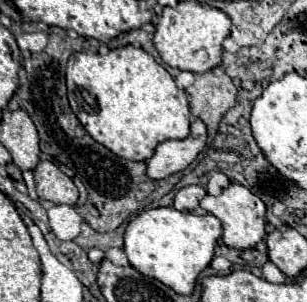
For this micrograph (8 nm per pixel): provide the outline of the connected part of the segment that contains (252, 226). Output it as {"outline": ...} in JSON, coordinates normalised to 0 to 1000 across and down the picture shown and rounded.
{"outline":[[[746,606],[713,646],[668,646],[655,659],[655,685],[700,712],[726,745],[726,805],[759,825],[818,825],[863,785],[863,672],[824,646],[805,619],[779,606]]]}

